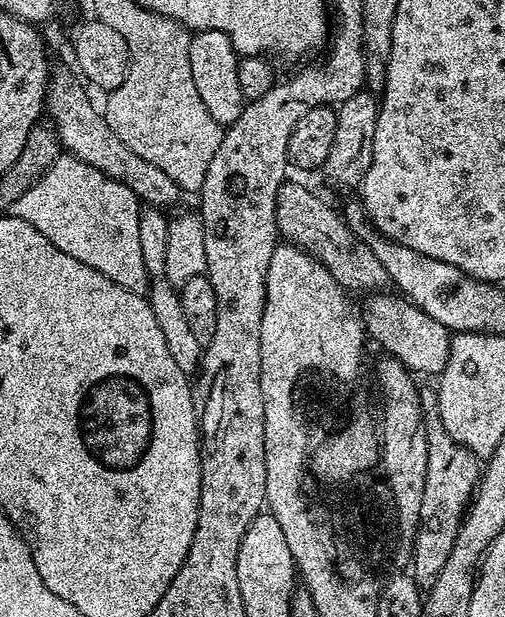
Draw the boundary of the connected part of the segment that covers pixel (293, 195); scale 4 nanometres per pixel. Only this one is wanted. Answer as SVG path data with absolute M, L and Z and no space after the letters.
M288 181L281 185L277 201L277 225L279 234L288 243L302 247L317 261L321 261L338 283L348 292L367 291L379 293L388 286L389 280L381 261L346 221L319 195L314 195L303 183Z

